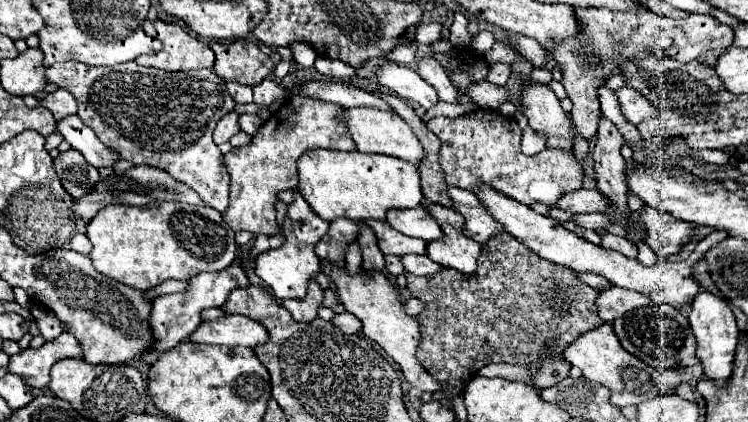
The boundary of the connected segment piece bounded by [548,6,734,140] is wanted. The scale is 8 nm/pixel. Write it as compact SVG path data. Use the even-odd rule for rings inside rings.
M574 8L578 20L578 34L570 40L558 42L548 50L550 58L556 60L562 72L562 84L568 92L568 98L574 102L572 122L576 130L590 140L598 130L600 120L600 102L598 88L606 84L606 78L620 74L620 62L634 62L642 52L654 52L656 56L668 56L678 62L696 60L702 52L712 48L732 46L732 28L720 24L712 16L690 14L688 18L674 20L654 14L652 10L630 10L614 12L604 8Z

